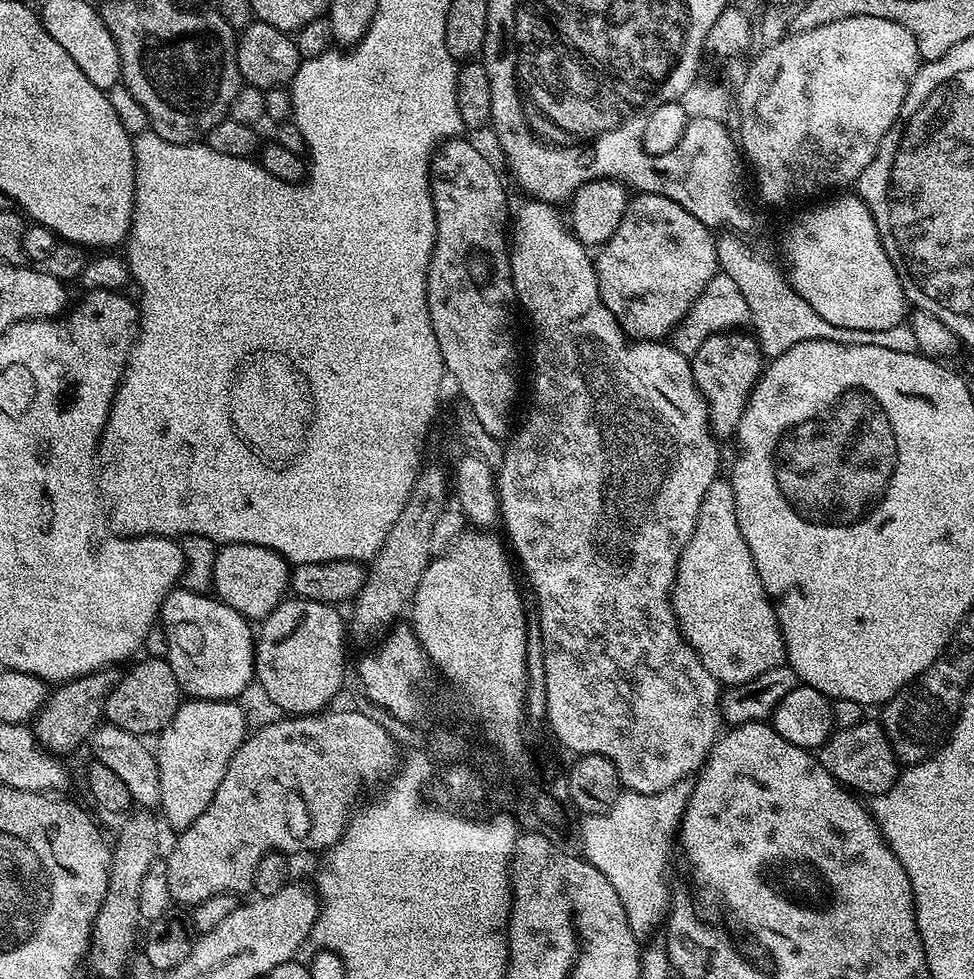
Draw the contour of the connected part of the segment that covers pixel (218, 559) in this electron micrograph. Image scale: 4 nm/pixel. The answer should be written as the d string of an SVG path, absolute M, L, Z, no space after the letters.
M226 544L214 558L212 587L222 603L232 607L247 621L262 622L282 603L289 591L290 565L273 548L253 544Z

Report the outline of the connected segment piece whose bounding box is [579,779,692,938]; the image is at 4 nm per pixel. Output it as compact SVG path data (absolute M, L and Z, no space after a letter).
M687 779L679 780L674 786L658 794L638 794L624 790L614 802L614 806L606 810L606 814L584 816L581 819L579 851L583 859L593 864L604 875L606 882L614 886L614 894L618 894L618 902L622 902L622 910L626 910L626 922L638 938L650 935L656 924L665 923L670 891L668 892L668 884L664 881L664 871L668 868L668 855L671 854L672 848L674 852L680 820L684 816L691 793L692 784Z

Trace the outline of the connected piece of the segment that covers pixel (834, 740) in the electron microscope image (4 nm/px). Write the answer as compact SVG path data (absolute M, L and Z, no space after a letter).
M871 718L861 720L858 726L836 728L832 737L818 749L818 759L820 765L838 783L861 797L868 796L867 798L888 793L902 771L883 726Z

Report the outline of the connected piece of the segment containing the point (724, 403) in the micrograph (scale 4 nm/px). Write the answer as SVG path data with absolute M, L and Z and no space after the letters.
M744 330L719 332L706 338L706 342L698 346L690 359L694 382L708 403L708 424L712 428L712 435L717 438L735 437L750 394L766 367L765 357L756 343L755 335Z

